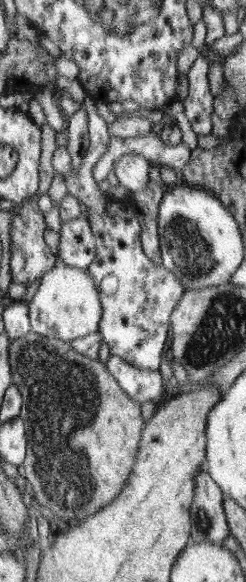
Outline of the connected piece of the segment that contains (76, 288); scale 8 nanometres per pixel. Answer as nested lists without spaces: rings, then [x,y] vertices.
[[[57,265],[40,278],[39,289],[27,303],[31,330],[39,335],[70,342],[99,331],[103,321],[103,302],[92,274],[70,265]]]

